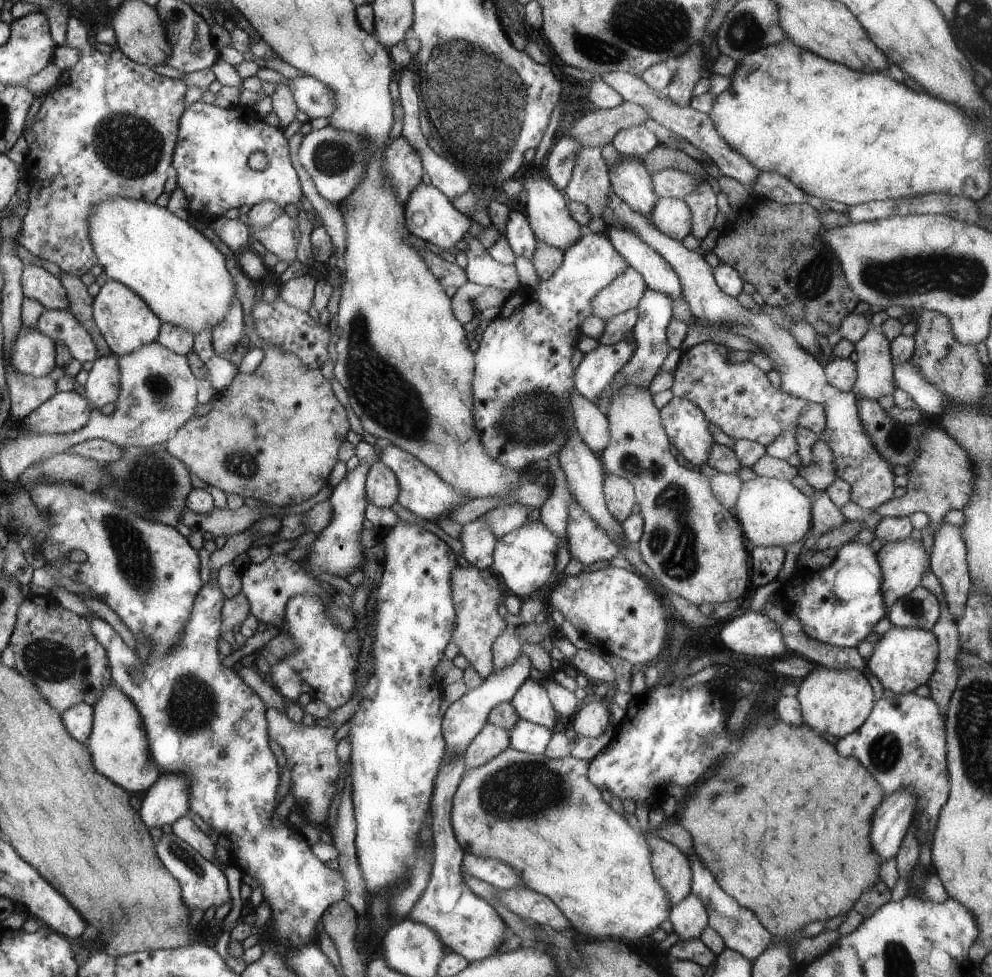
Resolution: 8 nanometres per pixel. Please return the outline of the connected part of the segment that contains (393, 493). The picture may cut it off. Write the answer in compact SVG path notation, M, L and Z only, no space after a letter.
M378 459L366 479L366 496L376 506L391 507L400 498L401 486L397 475L385 462Z

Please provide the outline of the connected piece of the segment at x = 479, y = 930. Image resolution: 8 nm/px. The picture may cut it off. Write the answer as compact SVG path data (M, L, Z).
M464 755L452 764L442 766L437 773L436 790L433 791L431 804L432 838L434 854L430 880L418 902L412 907L408 918L429 925L442 936L445 945L460 956L472 961L494 956L506 938L504 921L494 910L489 901L479 897L469 888L464 876L464 848L453 831L452 810L453 796L465 773Z

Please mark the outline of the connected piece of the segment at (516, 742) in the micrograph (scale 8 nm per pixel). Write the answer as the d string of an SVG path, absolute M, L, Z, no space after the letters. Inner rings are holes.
M518 718L516 726L509 732L513 748L529 754L543 754L551 736L552 732L546 726L522 718Z

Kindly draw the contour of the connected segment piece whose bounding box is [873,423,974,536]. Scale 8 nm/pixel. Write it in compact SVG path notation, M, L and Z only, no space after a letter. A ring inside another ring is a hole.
M928 423L924 424L924 434L920 436L916 460L912 462L912 468L906 474L909 478L906 494L899 498L894 497L873 512L882 516L882 519L908 517L912 512L926 512L933 536L940 530L946 512L962 510L974 494L974 460L970 460L970 454L954 438L946 434L944 429Z

